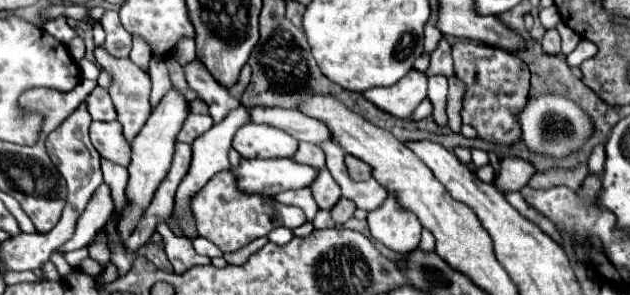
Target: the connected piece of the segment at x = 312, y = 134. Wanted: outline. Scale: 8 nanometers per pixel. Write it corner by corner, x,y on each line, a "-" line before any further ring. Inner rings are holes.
262,105
248,107
248,109
250,109
250,123
282,129
298,141
310,141
310,143
332,141
330,131
326,129
326,125
322,125
322,121
304,117
298,109
262,107

